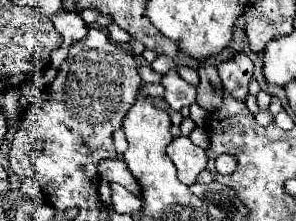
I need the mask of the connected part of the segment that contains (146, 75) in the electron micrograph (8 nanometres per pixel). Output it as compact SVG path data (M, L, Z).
M139 66L138 72L145 83L160 83L164 74L154 72L150 66Z

